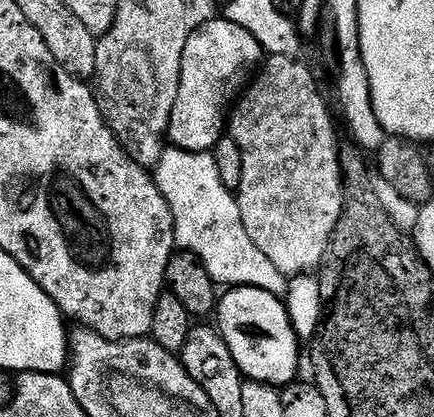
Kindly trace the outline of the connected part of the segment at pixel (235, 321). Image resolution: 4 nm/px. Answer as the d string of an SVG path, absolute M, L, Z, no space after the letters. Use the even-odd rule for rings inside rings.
M231 287L225 292L227 295L216 303L216 330L222 340L228 345L236 365L242 370L247 380L255 383L268 383L279 389L288 383L295 382L298 371L298 346L300 340L293 331L292 323L286 312L286 304L279 296L268 293L264 289L255 287Z

